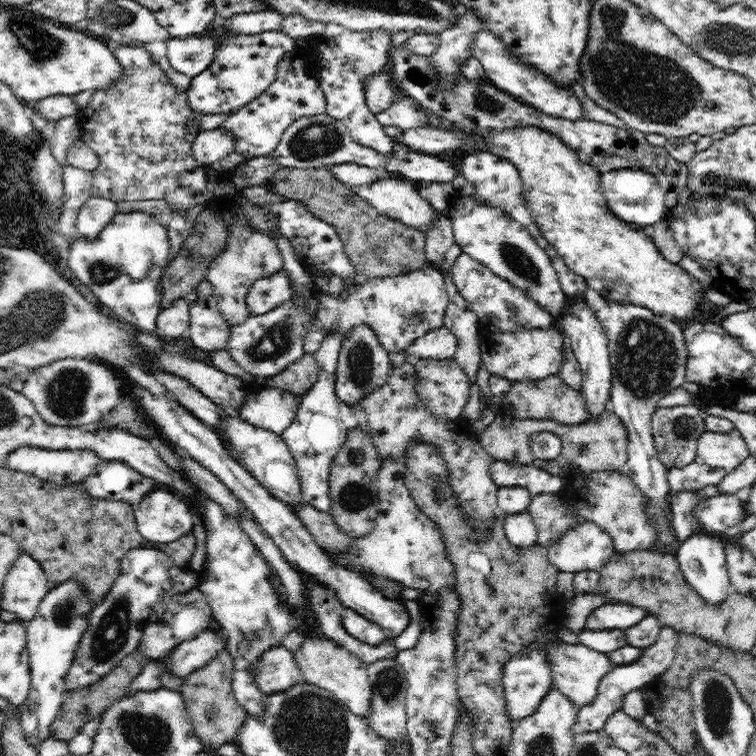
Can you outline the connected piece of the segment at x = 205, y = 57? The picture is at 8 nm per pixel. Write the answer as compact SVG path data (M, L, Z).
M214 34L192 35L186 38L171 36L166 40L167 60L174 70L190 78L205 71L214 60L218 40Z

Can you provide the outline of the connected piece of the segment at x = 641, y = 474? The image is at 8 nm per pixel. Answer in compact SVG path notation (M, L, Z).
M608 301L595 315L609 342L613 371L610 410L628 431L628 459L624 472L642 490L646 497L643 508L646 509L647 520L655 526L656 542L650 550L676 557L682 541L678 540L672 517L672 503L669 502L669 492L672 491L667 481L669 468L661 462L654 447L651 416L662 398L686 382L687 354L682 327L672 318L654 314L652 310L634 303Z

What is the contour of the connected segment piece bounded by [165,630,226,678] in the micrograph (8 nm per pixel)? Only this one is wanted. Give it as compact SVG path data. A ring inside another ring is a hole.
M204 631L177 644L167 655L165 666L175 678L192 676L226 647L223 632Z

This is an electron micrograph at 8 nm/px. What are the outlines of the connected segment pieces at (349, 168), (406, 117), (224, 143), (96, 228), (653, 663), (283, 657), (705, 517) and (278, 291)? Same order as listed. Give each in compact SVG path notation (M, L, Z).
M354 163L328 165L326 169L333 174L334 178L352 187L371 185L374 181L395 177L391 169L368 168Z
M406 94L397 95L393 105L384 112L378 113L376 120L382 126L396 126L400 132L410 128L424 127L434 113Z
M222 128L201 130L191 144L194 158L202 167L210 167L220 158L234 152L234 133L226 132Z
M94 195L78 211L77 231L82 237L86 237L86 240L97 240L101 230L109 224L114 215L118 214L116 205L112 200Z
M662 628L658 640L649 647L642 649L642 656L628 665L615 665L608 675L602 678L594 702L579 707L576 730L582 733L592 733L603 730L606 719L615 711L622 708L624 697L633 690L642 689L657 681L660 674L668 671L676 656L678 632L672 628Z
M283 645L266 650L254 667L256 684L266 696L288 690L303 682L302 672L294 660L292 651Z
M734 493L705 498L694 513L698 517L701 529L705 533L733 532L746 518L745 502L740 501Z
M278 271L267 279L254 281L245 301L252 315L261 315L292 297L295 297L295 292L287 276Z

